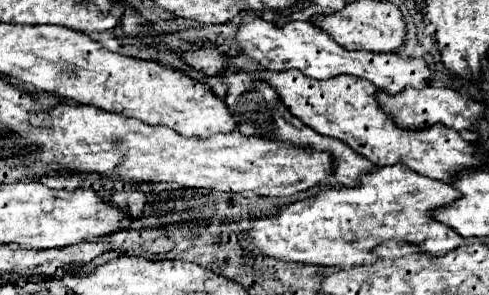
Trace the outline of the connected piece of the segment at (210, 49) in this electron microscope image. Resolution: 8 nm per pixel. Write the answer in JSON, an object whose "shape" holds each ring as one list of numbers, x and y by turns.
{"shape":[[203,42,203,46,199,46,197,50,191,50,191,52,181,52,179,54,183,56,183,60,199,70,199,72,205,72,207,76,213,76,215,72,223,70,225,68,225,62,227,62,227,56,219,52,219,48,211,42]]}

